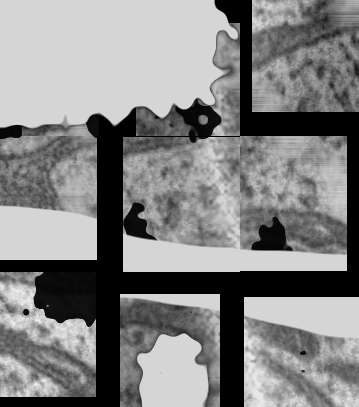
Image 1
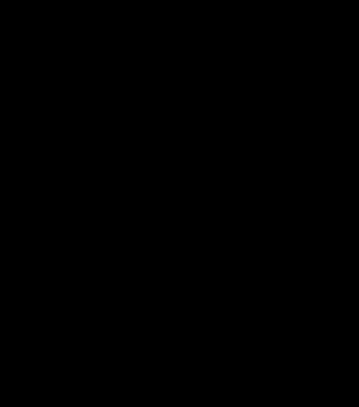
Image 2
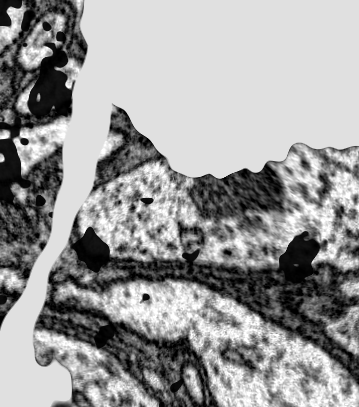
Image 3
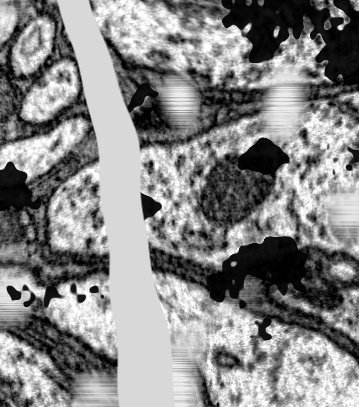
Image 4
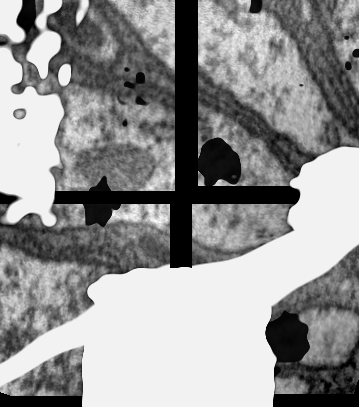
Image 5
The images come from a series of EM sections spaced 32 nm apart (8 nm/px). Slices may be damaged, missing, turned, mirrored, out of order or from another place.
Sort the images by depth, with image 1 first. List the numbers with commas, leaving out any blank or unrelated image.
1, 5, 4, 3

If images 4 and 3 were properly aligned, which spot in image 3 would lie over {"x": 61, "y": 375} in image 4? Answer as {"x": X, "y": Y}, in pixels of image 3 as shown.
{"x": 127, "y": 374}

